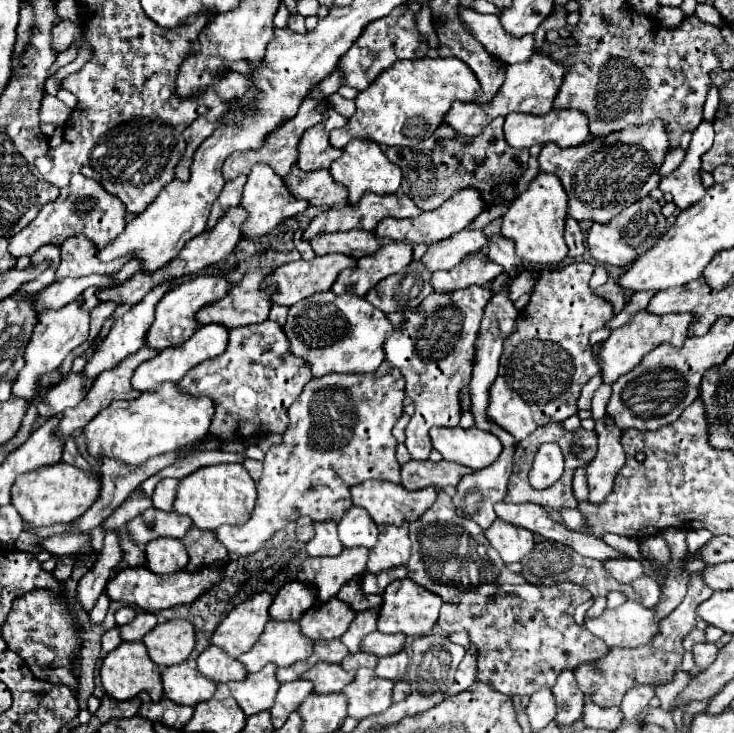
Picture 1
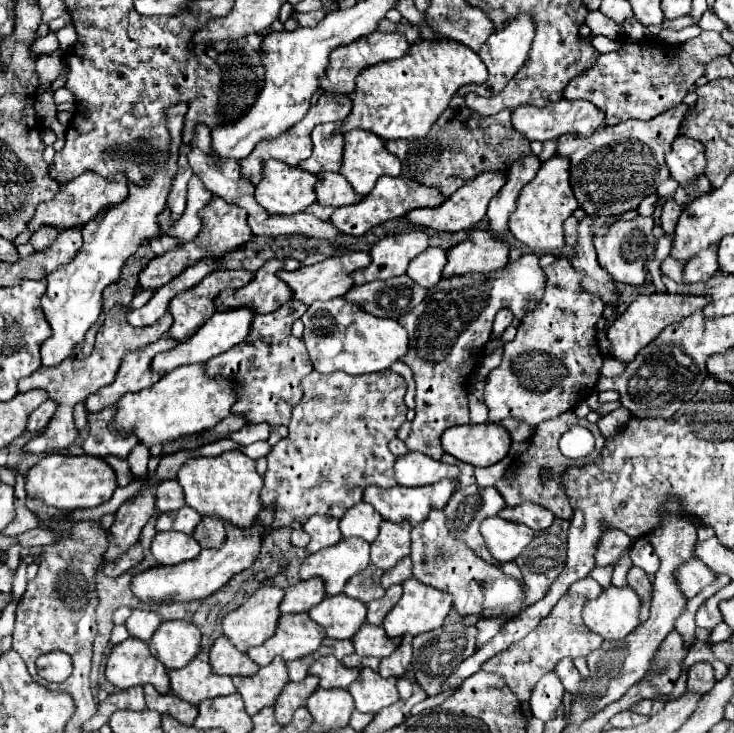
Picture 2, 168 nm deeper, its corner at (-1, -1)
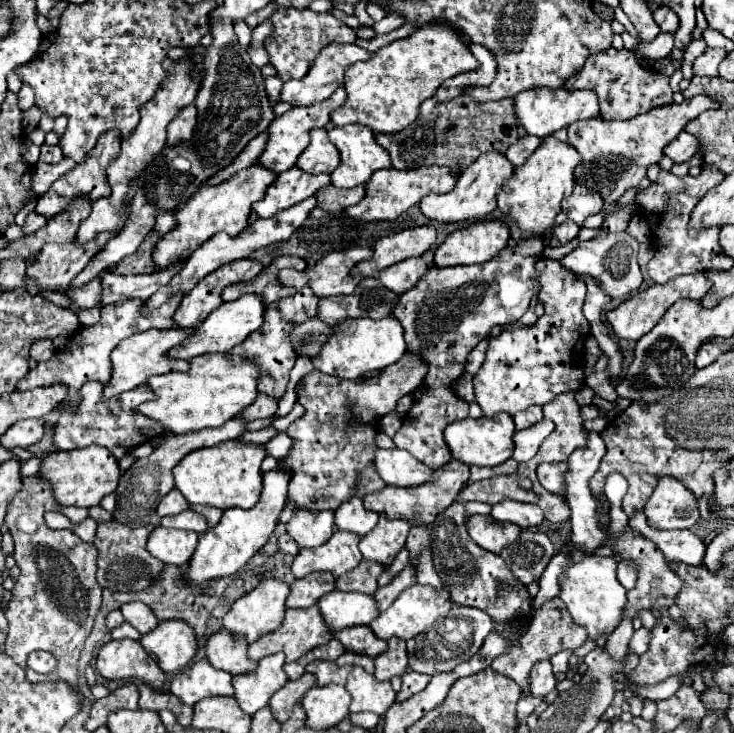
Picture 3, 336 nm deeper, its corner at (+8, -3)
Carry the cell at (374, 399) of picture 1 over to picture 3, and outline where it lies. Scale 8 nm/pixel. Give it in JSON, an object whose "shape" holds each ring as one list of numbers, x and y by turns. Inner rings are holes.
{"shape":[[404,354,404,358,398,364,392,364,390,368,384,368,378,376,374,378,358,378,358,380,340,380,334,376,326,376,318,370,312,370,310,374,306,374,298,386,296,386,296,394,298,394,298,402,306,408,304,416,298,418,296,422,292,422,286,430,286,434,292,438,292,450,288,456,284,456,280,460,280,470,290,472,290,484,288,484,288,496,286,496,286,504,294,504,294,508,304,508,308,512,324,512,324,510,336,510,342,502,346,502,352,496,366,496,370,492,382,490,386,484,384,480,378,476,376,466,374,466,374,454,378,450,376,446,376,434,378,434,378,426,382,416,390,414,396,410,396,402,414,392,414,388,418,388,418,384,422,384,426,376,426,364,416,358,416,356,408,356]]}

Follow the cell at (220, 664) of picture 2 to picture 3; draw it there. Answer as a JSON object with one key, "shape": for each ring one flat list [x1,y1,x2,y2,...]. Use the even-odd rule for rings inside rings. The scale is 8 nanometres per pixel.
{"shape":[[216,632,206,642,206,660,224,672,230,674,246,674,256,668,256,662,252,662,246,654,248,644,244,640,234,640,230,632]]}

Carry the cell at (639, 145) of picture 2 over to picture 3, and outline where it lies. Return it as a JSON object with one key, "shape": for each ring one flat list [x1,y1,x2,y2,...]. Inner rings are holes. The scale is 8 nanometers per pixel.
{"shape":[[694,96,688,102,654,108,626,122,604,122,594,118,570,124,568,144,582,156,582,164,578,164,574,170,576,184,586,186,590,192,598,192,606,204,618,202,628,188,638,188,640,180,646,178,648,166,660,162,664,146,670,144,690,120,700,116,704,110,716,108,716,104,718,102,710,100,708,96]]}

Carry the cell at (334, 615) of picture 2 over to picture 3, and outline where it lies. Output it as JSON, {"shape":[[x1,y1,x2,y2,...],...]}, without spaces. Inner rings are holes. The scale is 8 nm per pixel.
{"shape":[[332,590,330,594,324,594,318,600,318,606,332,634,350,626,370,624,380,614,372,596,356,592,352,594,352,592]]}

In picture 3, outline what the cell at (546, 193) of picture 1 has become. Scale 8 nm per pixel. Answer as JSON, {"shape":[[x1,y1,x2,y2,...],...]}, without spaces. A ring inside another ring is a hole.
{"shape":[[548,136,536,152,526,160,518,172,506,182,502,192,498,192,498,210,502,216,514,220,518,228,528,236,546,236,556,226,556,216,562,212,562,200,570,196,574,188,574,166,580,164,578,152,570,148,570,144,558,142,556,138]]}

